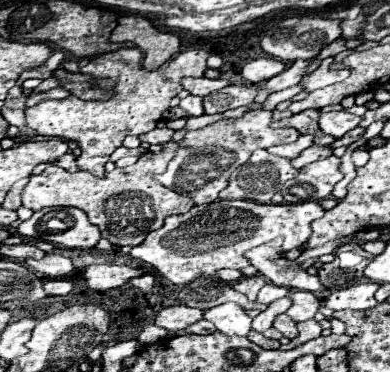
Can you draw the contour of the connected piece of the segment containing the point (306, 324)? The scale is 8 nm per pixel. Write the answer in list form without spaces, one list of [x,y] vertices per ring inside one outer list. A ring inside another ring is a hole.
[[[316,319],[302,321],[302,323],[298,323],[298,336],[292,339],[290,343],[280,346],[279,349],[281,351],[292,350],[302,345],[302,343],[314,339],[314,337],[320,337],[320,333],[322,333],[322,327],[320,327],[320,323]]]

